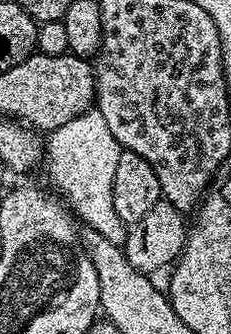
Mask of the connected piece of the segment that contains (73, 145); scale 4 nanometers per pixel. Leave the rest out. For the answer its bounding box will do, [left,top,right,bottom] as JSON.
[46,107,130,246]

